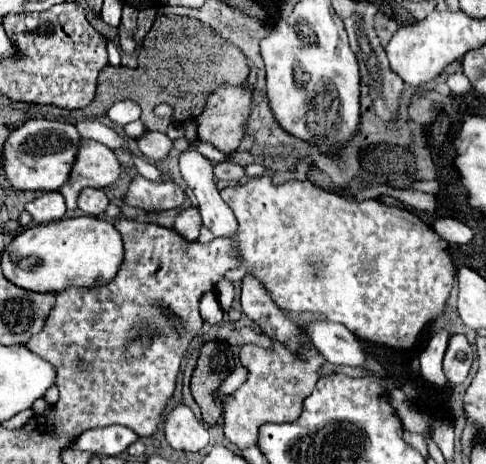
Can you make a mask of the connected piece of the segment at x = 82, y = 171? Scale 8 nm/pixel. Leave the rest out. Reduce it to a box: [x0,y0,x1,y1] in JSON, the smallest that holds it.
[59,139,121,211]

